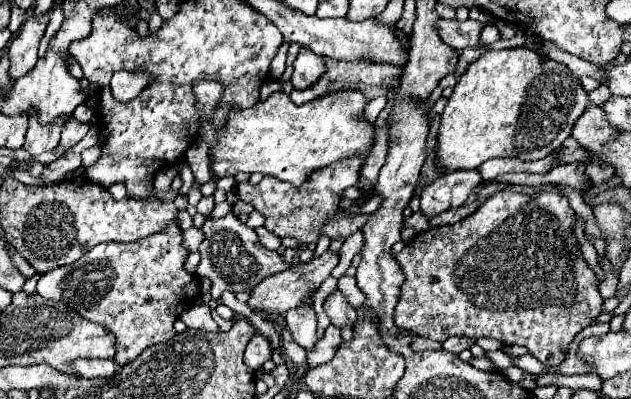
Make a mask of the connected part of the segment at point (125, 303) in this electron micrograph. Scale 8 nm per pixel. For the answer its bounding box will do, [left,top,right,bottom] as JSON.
[37,224,199,364]

